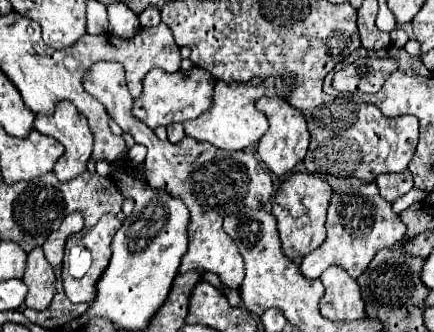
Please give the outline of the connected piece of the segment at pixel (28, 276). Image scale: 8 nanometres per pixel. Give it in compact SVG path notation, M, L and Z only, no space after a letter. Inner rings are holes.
M36 247L30 255L28 255L28 263L26 263L26 271L22 281L28 287L28 297L26 297L26 307L36 309L36 311L44 311L54 297L54 285L56 285L56 277L54 277L54 269L52 265L46 261L44 251L40 247Z

